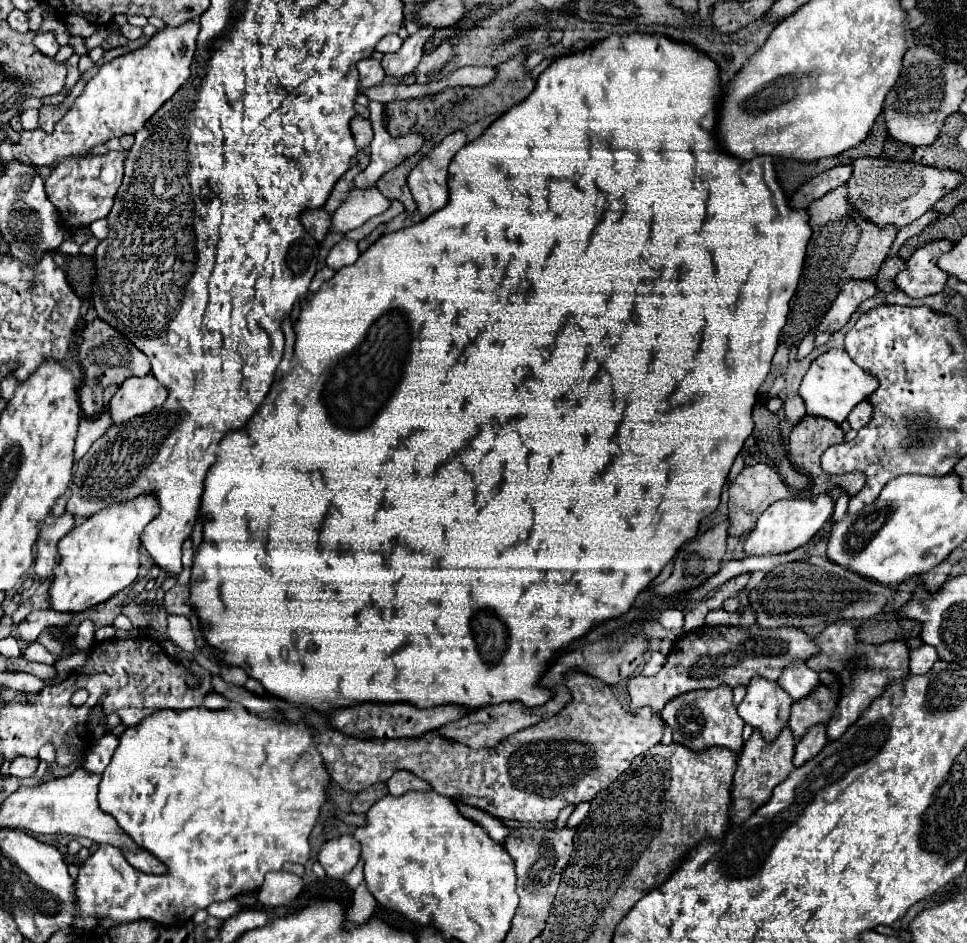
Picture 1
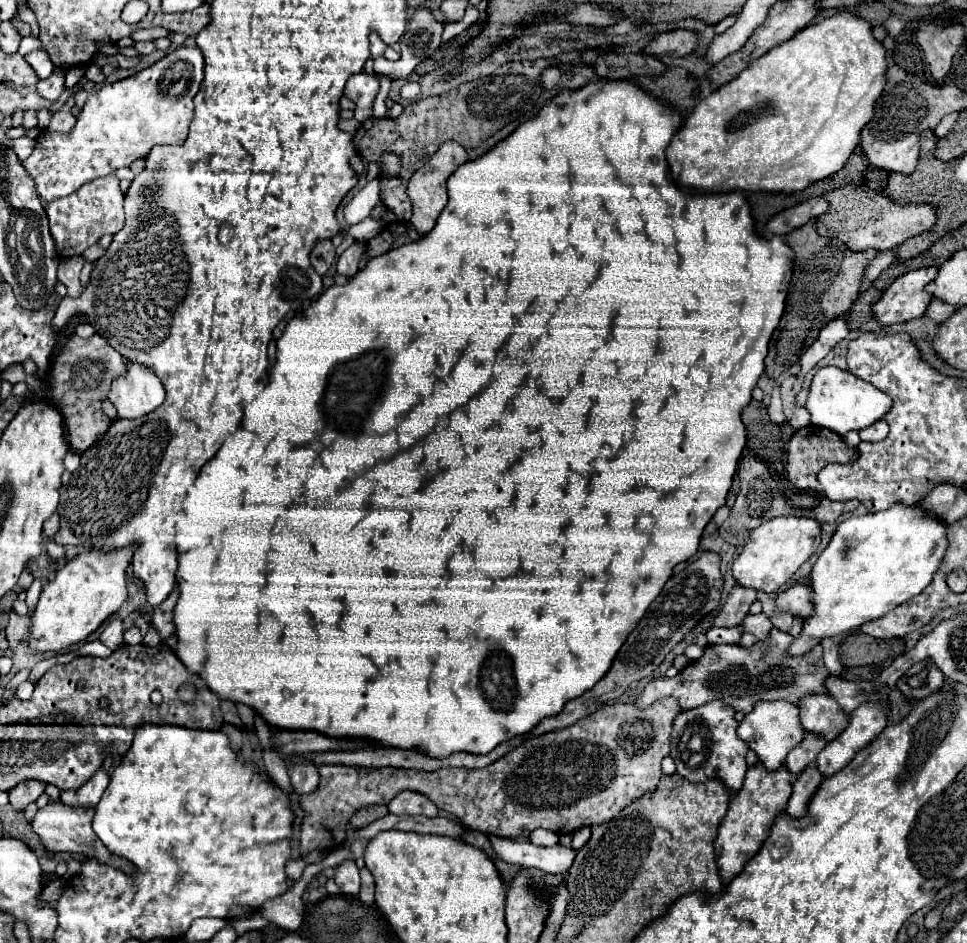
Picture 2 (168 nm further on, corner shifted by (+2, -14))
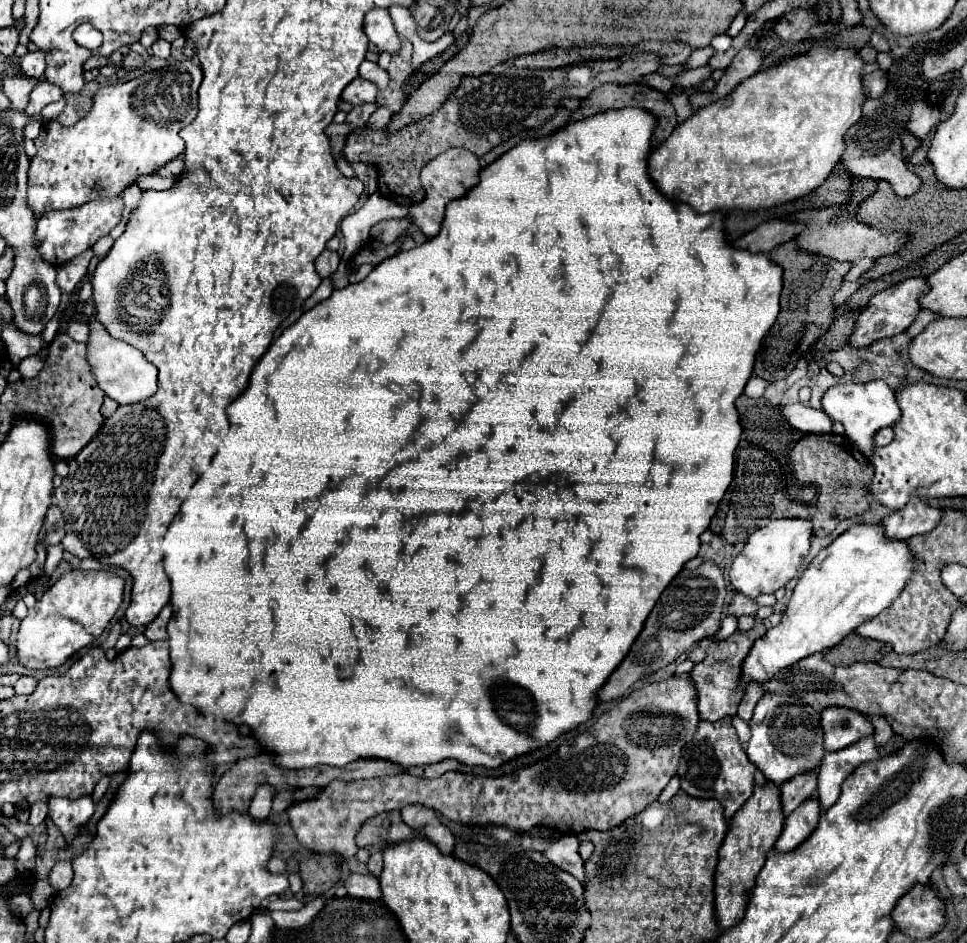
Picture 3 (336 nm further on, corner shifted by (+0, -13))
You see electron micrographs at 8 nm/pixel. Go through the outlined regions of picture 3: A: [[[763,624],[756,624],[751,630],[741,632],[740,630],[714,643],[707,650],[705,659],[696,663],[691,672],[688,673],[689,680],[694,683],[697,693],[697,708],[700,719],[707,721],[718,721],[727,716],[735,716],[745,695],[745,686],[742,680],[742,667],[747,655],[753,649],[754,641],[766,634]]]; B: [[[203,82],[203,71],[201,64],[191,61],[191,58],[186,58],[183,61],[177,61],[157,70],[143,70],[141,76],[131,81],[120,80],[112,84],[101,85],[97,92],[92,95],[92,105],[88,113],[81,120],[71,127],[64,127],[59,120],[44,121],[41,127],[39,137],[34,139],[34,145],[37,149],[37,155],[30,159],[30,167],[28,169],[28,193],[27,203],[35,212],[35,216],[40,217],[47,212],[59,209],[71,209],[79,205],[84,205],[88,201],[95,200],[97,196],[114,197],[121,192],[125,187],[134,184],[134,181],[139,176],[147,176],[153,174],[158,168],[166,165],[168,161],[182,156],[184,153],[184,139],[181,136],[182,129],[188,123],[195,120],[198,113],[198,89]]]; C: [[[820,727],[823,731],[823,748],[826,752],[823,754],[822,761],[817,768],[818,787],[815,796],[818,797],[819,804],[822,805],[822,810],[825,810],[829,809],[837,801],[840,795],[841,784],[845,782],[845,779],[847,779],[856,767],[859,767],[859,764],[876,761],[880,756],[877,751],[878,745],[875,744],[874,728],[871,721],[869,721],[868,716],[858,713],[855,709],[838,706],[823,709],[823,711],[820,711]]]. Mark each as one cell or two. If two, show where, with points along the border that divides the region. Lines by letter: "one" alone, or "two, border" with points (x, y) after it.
A: one
B: one
C: two, border (873, 734), (860, 737), (843, 748), (826, 752)

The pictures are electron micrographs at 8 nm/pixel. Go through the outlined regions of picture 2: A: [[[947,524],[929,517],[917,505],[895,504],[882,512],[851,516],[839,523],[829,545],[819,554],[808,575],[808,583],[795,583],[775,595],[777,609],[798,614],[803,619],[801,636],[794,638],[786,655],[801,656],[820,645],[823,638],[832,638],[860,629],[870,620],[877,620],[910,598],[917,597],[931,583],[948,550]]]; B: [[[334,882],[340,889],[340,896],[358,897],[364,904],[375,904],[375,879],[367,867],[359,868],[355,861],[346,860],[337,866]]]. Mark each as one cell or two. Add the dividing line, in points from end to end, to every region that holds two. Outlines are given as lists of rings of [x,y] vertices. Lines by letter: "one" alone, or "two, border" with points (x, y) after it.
A: two, border (808, 583), (811, 613), (803, 619)
B: two, border (360, 868), (360, 882), (358, 896)

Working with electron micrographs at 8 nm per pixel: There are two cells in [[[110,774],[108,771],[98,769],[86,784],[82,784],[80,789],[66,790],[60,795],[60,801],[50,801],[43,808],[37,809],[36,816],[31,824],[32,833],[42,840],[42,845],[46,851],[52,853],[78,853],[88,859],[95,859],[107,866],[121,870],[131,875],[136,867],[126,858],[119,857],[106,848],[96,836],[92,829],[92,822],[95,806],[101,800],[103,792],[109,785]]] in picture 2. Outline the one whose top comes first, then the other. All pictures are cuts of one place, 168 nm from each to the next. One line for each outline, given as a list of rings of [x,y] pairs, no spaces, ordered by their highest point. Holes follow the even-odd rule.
[[[98,769],[86,784],[81,785],[80,789],[64,791],[60,795],[60,802],[66,806],[94,809],[101,800],[109,781],[110,774],[108,771]]]
[[[50,801],[43,808],[37,809],[36,816],[31,824],[32,833],[42,840],[42,845],[46,851],[52,853],[78,853],[86,856],[88,859],[95,859],[107,866],[121,870],[131,875],[136,867],[126,858],[119,857],[106,848],[96,836],[92,829],[92,822],[95,809],[84,807],[72,807],[62,804],[60,801]]]

